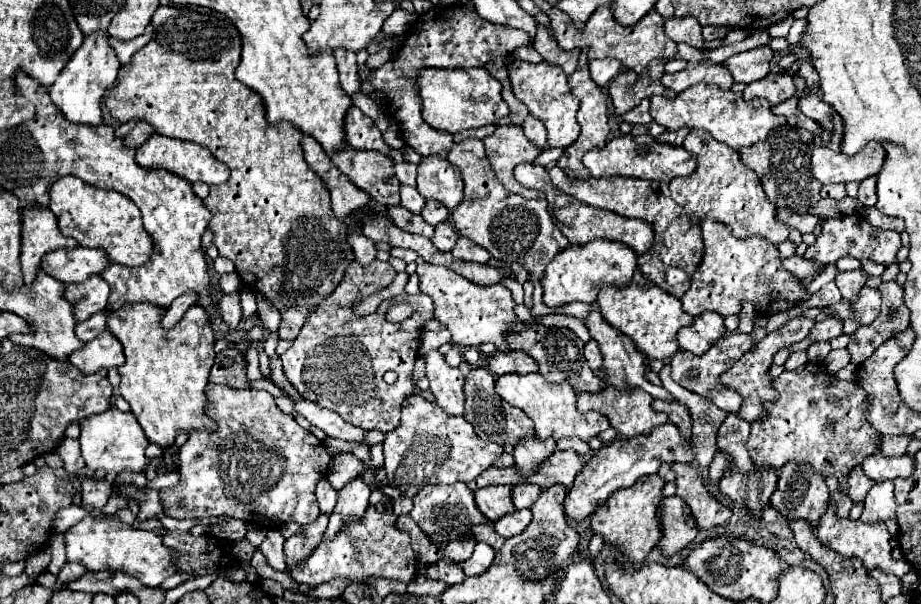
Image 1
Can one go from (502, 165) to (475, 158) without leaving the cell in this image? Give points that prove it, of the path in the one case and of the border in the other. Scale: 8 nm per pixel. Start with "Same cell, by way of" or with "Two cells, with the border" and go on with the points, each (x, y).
Two cells, with the border (483, 140), (488, 162), (491, 164), (499, 183), (502, 183), (507, 191), (512, 191), (525, 199), (545, 198)

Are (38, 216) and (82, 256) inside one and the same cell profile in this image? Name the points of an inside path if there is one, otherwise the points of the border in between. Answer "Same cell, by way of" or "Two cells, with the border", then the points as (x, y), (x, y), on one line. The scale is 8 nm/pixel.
Two cells, with the border (40, 268), (42, 264), (42, 258), (44, 258), (46, 254), (50, 254), (50, 252), (56, 250), (72, 250), (78, 245)

